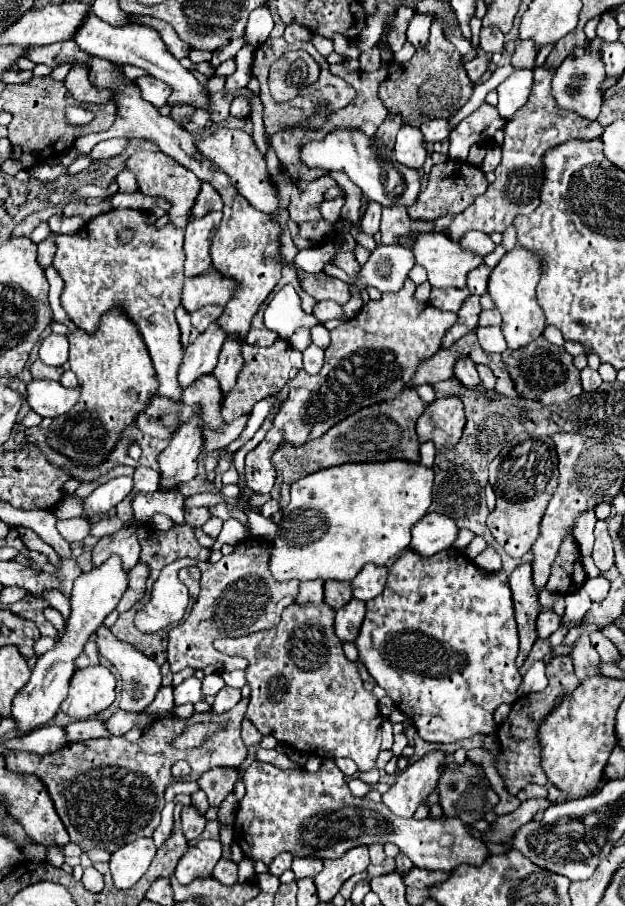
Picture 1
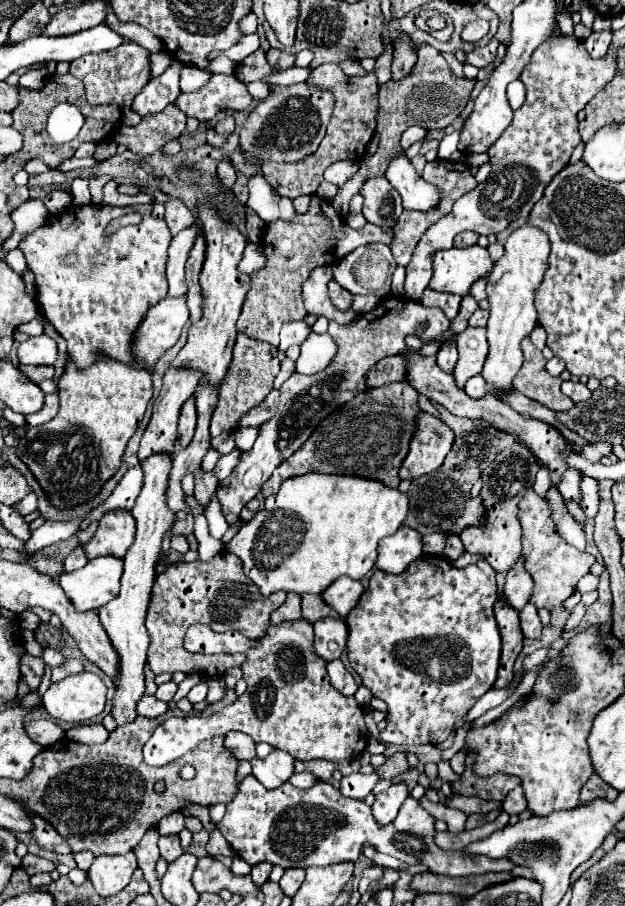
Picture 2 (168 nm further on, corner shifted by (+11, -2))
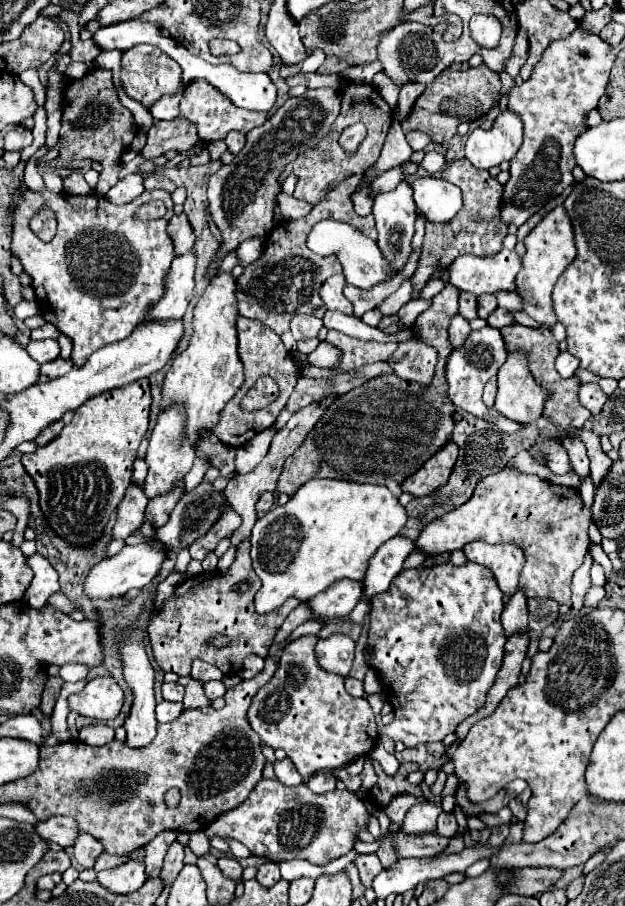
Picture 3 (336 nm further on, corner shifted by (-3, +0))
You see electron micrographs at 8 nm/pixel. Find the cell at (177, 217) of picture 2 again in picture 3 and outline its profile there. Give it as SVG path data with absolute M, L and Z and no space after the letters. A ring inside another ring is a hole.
M185 213L175 215L167 227L171 231L171 239L175 243L175 253L183 255L195 245L195 231Z

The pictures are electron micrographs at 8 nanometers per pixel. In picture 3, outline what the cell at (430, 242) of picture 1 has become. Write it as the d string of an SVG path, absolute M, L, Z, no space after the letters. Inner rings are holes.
M501 249L497 255L459 255L449 265L449 283L473 295L495 293L499 289L513 291L521 257L515 251Z

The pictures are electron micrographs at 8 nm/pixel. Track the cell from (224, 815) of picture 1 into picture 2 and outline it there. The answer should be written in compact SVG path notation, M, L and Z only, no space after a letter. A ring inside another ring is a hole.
M215 828L209 835L206 851L207 855L211 857L215 857L216 855L225 855L233 858L236 856L236 853L217 828Z

